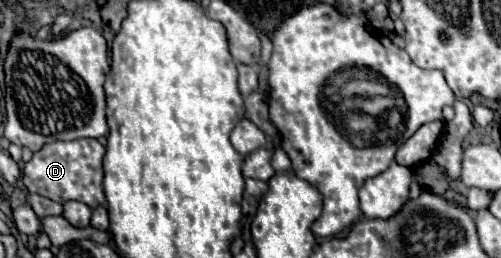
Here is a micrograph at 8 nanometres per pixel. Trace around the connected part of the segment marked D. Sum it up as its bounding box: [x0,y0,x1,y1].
[23,138,105,208]

